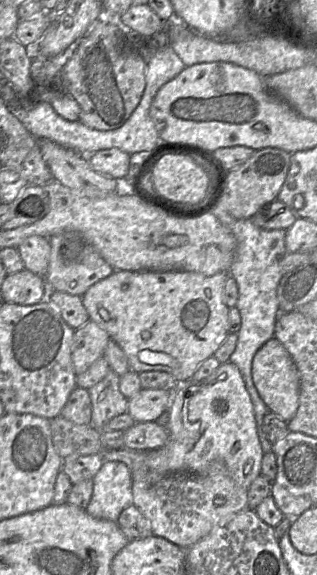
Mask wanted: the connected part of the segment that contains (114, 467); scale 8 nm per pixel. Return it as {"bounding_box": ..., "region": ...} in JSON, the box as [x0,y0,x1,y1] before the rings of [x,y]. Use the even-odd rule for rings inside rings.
{"bounding_box":[86,461,133,522],"region":[[[107,461],[93,477],[93,492],[86,512],[97,519],[117,522],[121,512],[133,504],[129,467],[120,461]]]}

